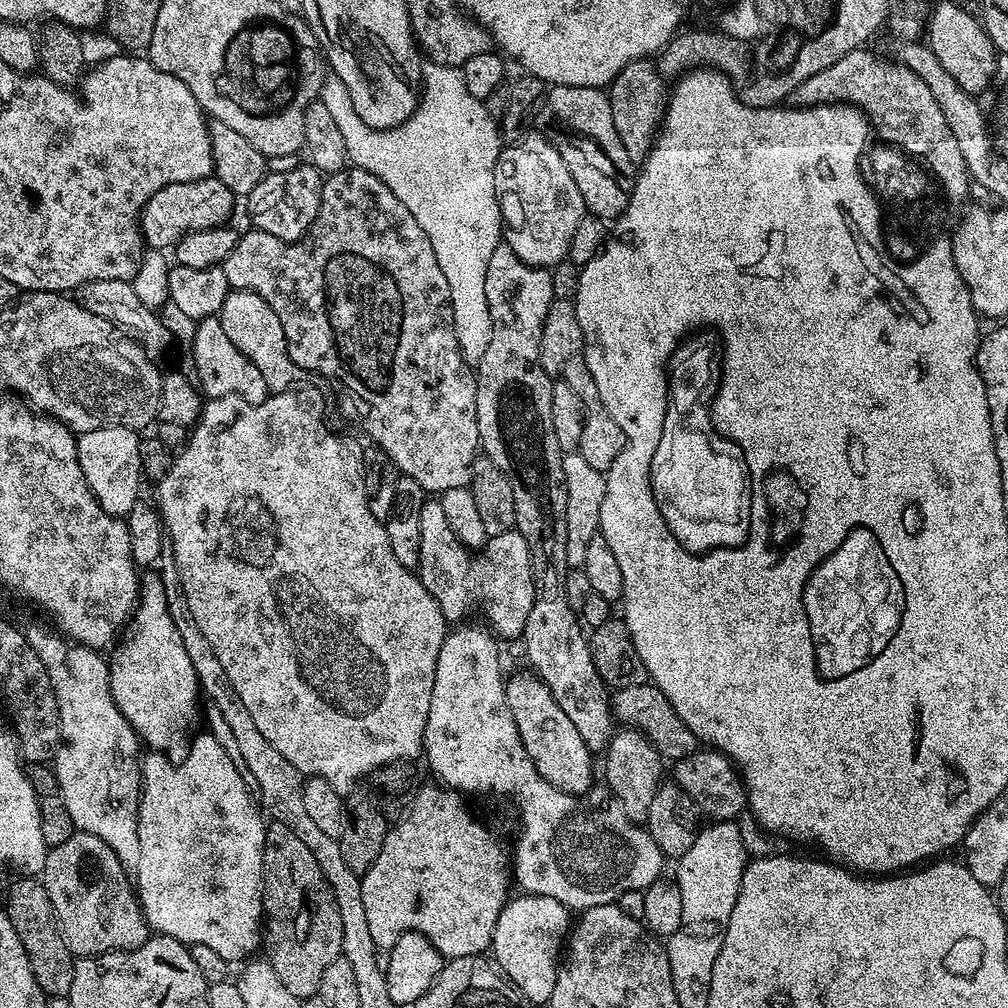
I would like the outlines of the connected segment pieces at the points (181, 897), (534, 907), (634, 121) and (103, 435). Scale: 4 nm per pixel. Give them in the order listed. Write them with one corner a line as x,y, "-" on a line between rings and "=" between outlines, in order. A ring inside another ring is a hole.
204,732
201,736
193,735
191,737
188,745
188,756
181,764
173,764
163,752
157,752
155,750
149,751
147,755
141,759
140,783
142,787
140,790
140,808
136,812
136,821
138,822
138,862
136,863
136,867
134,869
134,891
140,901
140,908
144,911
144,918
148,921
149,929
151,929
153,933
162,936
169,936
170,938
174,938
178,942
182,942
183,944
187,944
189,946
193,944
197,944
198,946
210,946
210,950
214,950
217,954
222,954
222,958
224,960
229,962
240,960
239,962
244,962
253,955
251,952
254,951
256,947
261,947
262,944
262,921
264,920
264,829
266,827
266,820
262,815
261,805
258,803
257,797
254,795
253,789
250,787
249,781
246,779
241,765
237,763
234,759
233,753
229,751
229,749
228,752
224,749
224,744
218,737
211,736
210,733
=
518,894
504,905
490,949
493,961
531,1005
547,1005
553,996
564,939
570,930
569,909
546,895
=
651,59
632,60
607,85
606,91
610,102
610,114
614,114
614,130
626,146
626,154
634,162
643,161
652,148
652,141
660,130
666,107
665,77
661,76
657,65
=
106,426
77,435
76,449
82,474
106,514
117,518
127,517
128,511
141,499
142,473
138,458
141,439
137,429
126,426

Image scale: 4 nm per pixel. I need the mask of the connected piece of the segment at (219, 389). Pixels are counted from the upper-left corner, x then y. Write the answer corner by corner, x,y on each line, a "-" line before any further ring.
219,315
208,316
199,321
192,332
192,368
196,371
195,383
201,393
208,398
226,398
237,396
251,404
260,404
270,395
262,373
234,342
230,342
228,335
222,331
222,322

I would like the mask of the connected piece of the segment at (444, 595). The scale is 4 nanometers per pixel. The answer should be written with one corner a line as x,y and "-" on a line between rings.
428,498
425,499
422,506
421,525
419,532
422,533
422,550
420,551
420,566
418,575
422,586
426,586
426,590
430,590
430,594
434,598
434,602
438,602
438,610
442,610
444,619
449,622
464,622
469,619
471,612
476,612
480,608
480,612
485,616
487,627
491,629
497,637
516,636
516,638
523,637
524,627
526,626
526,618
530,618
530,606
534,606
534,594
536,587
534,586
534,574
532,573
532,555
530,554
530,546
526,546
526,538
522,538
522,534
518,531
507,532
506,534
498,534
497,536
489,536
484,542
483,548
473,550
467,548
465,544
460,543
460,540
454,534
454,530
450,530
450,522
446,522
446,514
442,510
439,499

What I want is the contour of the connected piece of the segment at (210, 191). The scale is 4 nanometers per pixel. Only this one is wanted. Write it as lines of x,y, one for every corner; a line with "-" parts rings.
215,175
207,176
194,182
178,182
167,184
146,202
144,211
140,213
140,231
147,247
171,249
186,234
194,230
217,228
225,223
224,220
232,212
234,197

